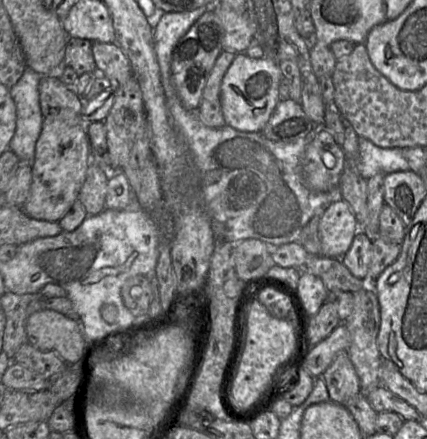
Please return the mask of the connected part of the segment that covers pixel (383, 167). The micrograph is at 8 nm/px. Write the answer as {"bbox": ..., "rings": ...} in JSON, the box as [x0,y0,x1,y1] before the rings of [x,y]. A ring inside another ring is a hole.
{"bbox":[348,137,410,180],"rings":[[[360,137],[358,139],[359,156],[356,161],[348,161],[366,180],[382,173],[387,175],[397,171],[410,170],[409,164],[400,148],[381,148],[370,140]]]}

